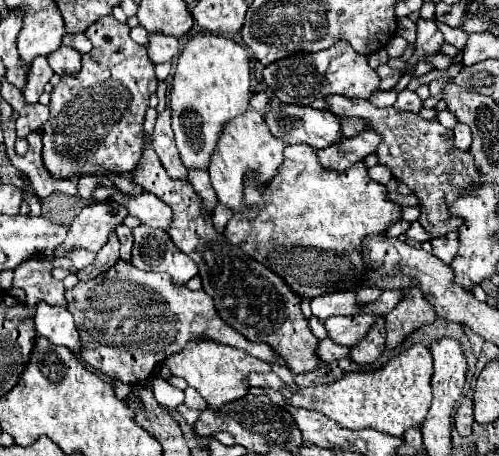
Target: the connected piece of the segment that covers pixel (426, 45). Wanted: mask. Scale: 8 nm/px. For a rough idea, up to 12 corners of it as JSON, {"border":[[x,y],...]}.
{"border":[[434,20],[416,22],[416,52],[410,66],[426,54],[436,54],[444,42]]}

